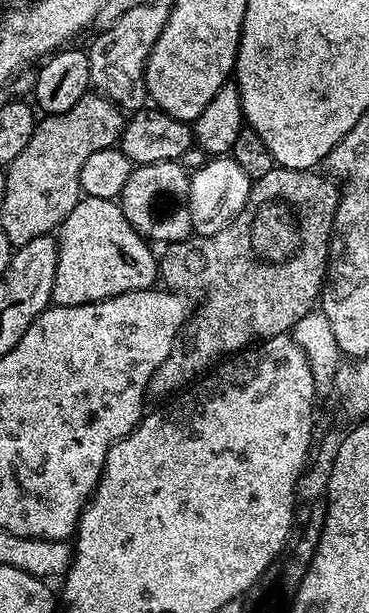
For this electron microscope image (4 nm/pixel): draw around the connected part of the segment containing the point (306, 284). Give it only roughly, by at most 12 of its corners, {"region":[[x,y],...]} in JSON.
{"region":[[275,165],[160,274],[199,294],[151,399],[290,334],[315,391],[344,355],[315,307],[340,190]]}

